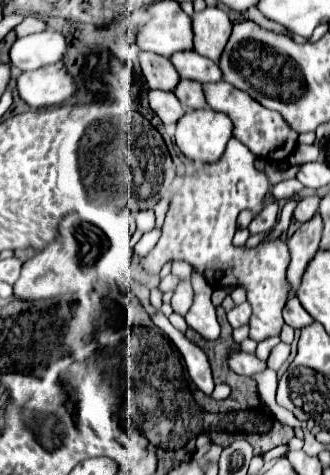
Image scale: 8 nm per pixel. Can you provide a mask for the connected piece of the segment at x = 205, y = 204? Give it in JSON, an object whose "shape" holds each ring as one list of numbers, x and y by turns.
{"shape":[[232,138,224,156,216,164,206,164,196,174,186,176,182,188,172,198,162,226,162,238,144,258,144,268,148,272,160,272,168,260,186,260,196,272,202,272,208,278,212,288,244,286,248,290,248,302,252,304,250,338,260,342,268,336,278,336,284,324,282,310,288,296,286,266,290,254,284,240,258,244,250,250,232,246,238,214,242,210,260,210,270,188,266,174,254,168,254,160,256,156]]}

